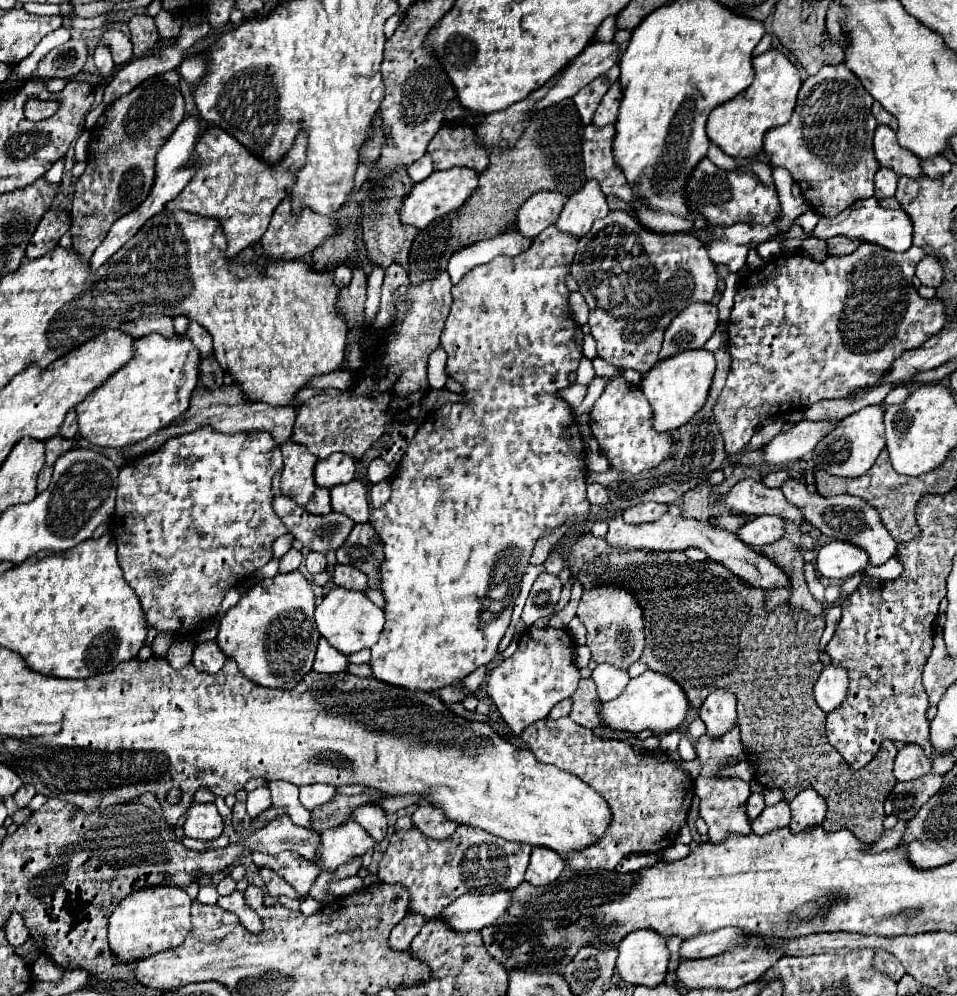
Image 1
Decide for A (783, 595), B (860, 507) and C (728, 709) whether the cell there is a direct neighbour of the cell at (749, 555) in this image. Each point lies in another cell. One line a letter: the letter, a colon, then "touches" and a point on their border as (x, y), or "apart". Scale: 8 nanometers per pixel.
A: touches (776, 588)
B: apart
C: apart

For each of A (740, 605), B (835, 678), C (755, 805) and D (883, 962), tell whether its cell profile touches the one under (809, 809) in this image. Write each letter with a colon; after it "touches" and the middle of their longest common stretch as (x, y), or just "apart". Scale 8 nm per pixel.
A: touches (817, 794)
B: apart
C: apart
D: apart

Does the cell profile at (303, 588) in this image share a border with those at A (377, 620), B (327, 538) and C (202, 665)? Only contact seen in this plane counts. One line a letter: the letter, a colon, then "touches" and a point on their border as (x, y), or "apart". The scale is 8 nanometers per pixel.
A: touches (315, 622)
B: apart
C: touches (220, 649)

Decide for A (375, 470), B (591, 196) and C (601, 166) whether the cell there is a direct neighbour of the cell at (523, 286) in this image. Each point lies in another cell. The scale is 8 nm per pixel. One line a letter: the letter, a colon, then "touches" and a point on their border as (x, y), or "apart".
A: touches (394, 473)
B: touches (566, 232)
C: apart

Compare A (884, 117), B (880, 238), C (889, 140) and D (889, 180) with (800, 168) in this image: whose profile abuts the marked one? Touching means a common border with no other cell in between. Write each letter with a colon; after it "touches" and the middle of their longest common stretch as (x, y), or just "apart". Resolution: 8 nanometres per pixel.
A: touches (872, 114)
B: touches (847, 207)
C: touches (873, 146)
D: touches (873, 180)

